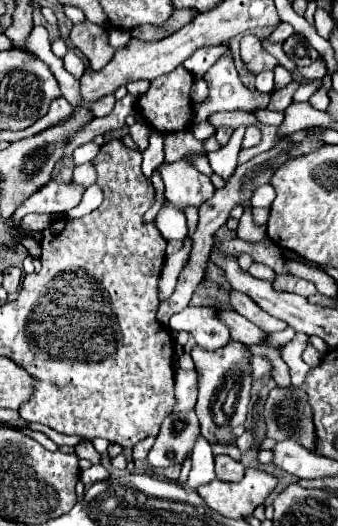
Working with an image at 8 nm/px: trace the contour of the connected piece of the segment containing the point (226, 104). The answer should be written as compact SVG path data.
M223 55L205 75L203 79L209 85L209 99L205 103L195 105L195 119L189 131L201 121L205 121L211 113L217 111L253 111L253 109L265 109L270 102L271 93L259 93L249 91L245 85L241 85L239 75L233 65L231 55Z

